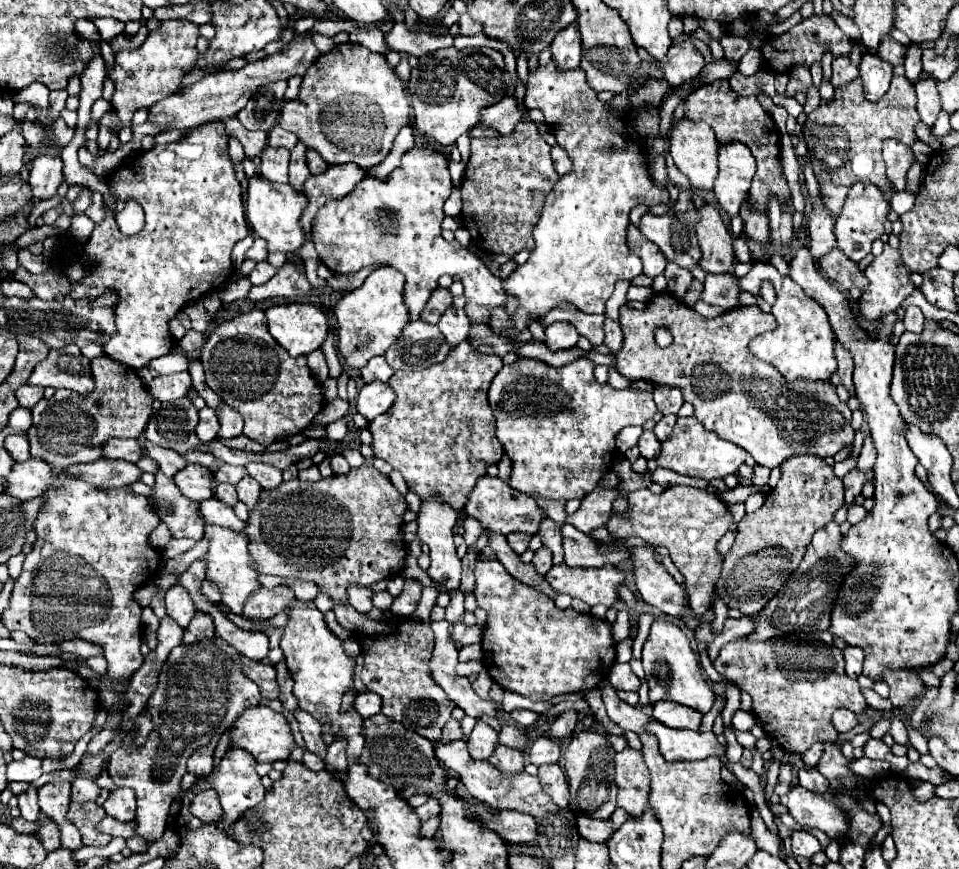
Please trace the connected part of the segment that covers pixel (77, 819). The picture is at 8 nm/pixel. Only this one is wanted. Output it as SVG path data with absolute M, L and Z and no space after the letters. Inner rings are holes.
M85 802L85 804L69 804L67 820L75 824L81 832L83 844L87 846L105 846L113 840L113 836L99 832L99 822L105 818L105 810L97 802Z

